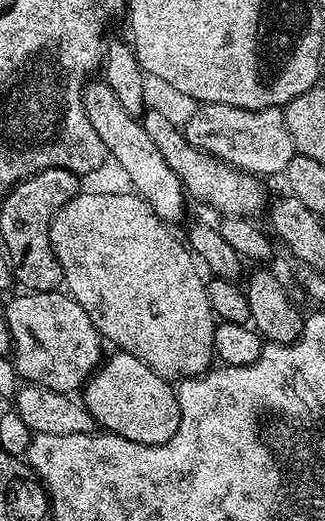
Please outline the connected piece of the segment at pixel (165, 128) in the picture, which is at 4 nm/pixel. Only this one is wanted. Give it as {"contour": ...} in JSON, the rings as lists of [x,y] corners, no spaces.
{"contour":[[[145,110],[142,122],[146,133],[150,133],[150,141],[154,141],[158,153],[166,157],[166,165],[174,169],[174,173],[184,184],[185,192],[191,198],[193,195],[198,202],[205,203],[206,206],[213,207],[216,211],[221,211],[219,214],[224,217],[230,215],[256,217],[259,216],[260,210],[261,212],[265,210],[270,195],[264,192],[265,180],[261,176],[252,175],[249,171],[239,171],[238,168],[231,167],[229,163],[215,159],[210,153],[192,147],[186,141],[183,130],[175,127],[160,111]]]}

